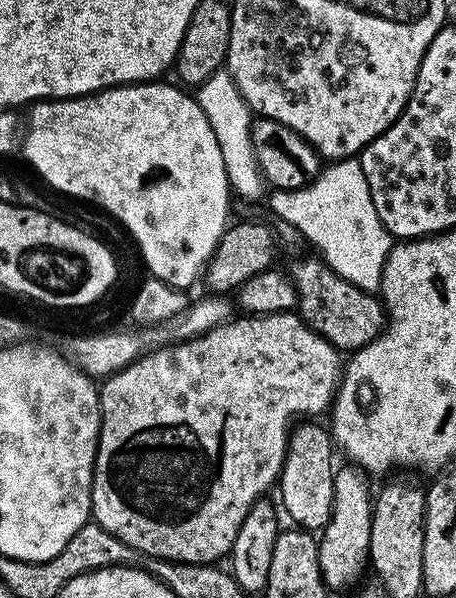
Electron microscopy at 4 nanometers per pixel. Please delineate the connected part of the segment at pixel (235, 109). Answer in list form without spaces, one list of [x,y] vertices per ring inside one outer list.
[[[222,70],[211,78],[207,78],[207,82],[203,82],[196,89],[195,99],[203,114],[206,115],[211,130],[214,131],[214,138],[222,154],[223,166],[227,170],[230,189],[236,195],[238,192],[245,200],[259,199],[261,188],[263,189],[263,177],[261,171],[257,169],[257,159],[253,153],[251,129],[255,120],[228,71]]]

